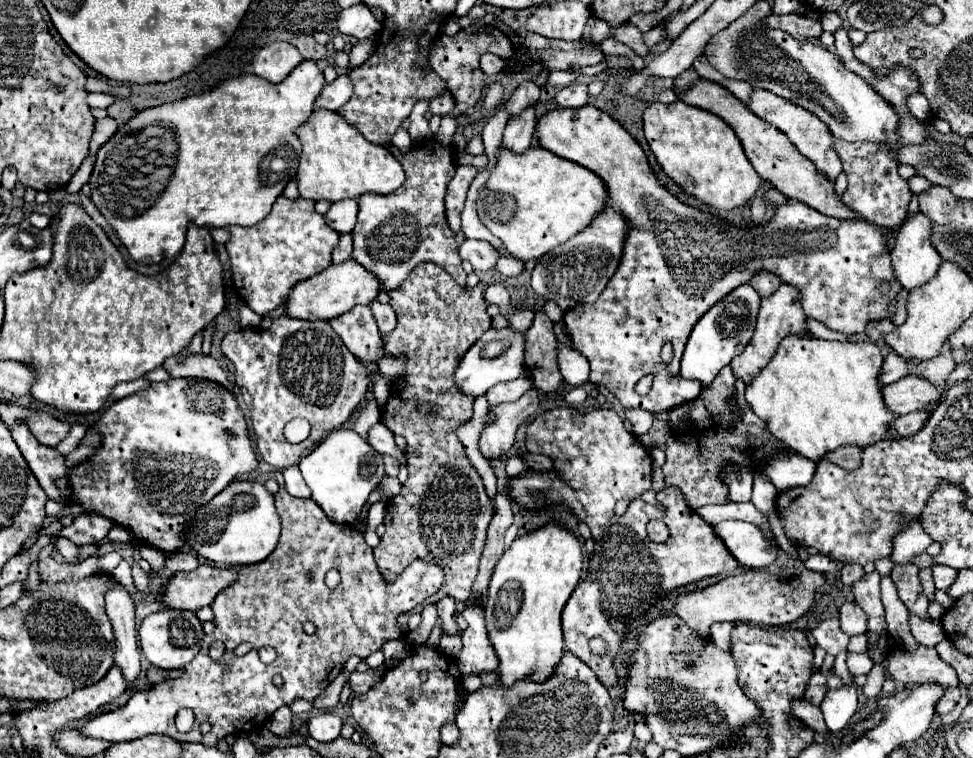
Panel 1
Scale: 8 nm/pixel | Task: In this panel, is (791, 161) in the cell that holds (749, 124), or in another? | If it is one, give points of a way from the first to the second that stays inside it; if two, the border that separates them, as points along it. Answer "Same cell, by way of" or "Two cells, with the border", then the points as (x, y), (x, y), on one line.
Same cell, by way of (765, 136)

